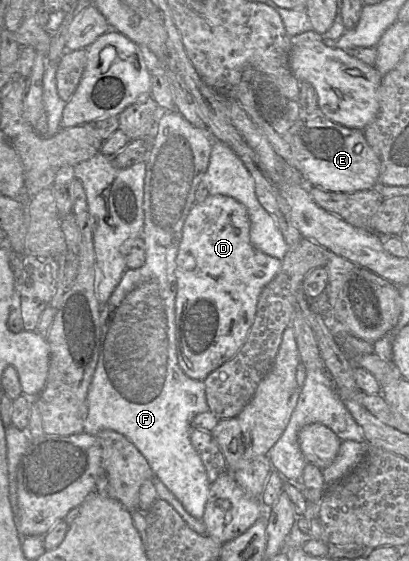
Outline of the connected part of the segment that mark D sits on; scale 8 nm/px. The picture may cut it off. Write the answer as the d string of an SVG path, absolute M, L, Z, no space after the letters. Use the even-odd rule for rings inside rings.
M208 195L188 213L176 256L175 297L178 364L190 378L204 380L244 344L262 289L278 274L282 260L256 249L250 241L245 206L225 195Z

